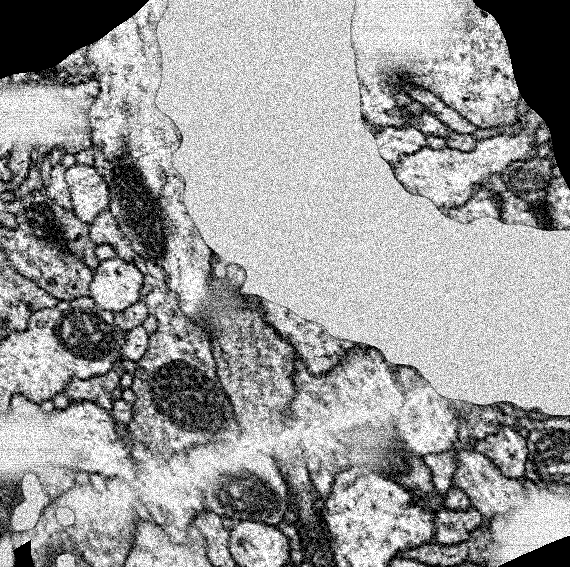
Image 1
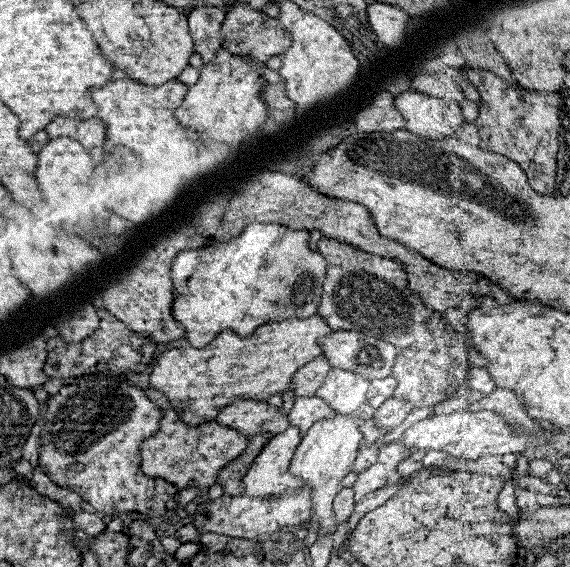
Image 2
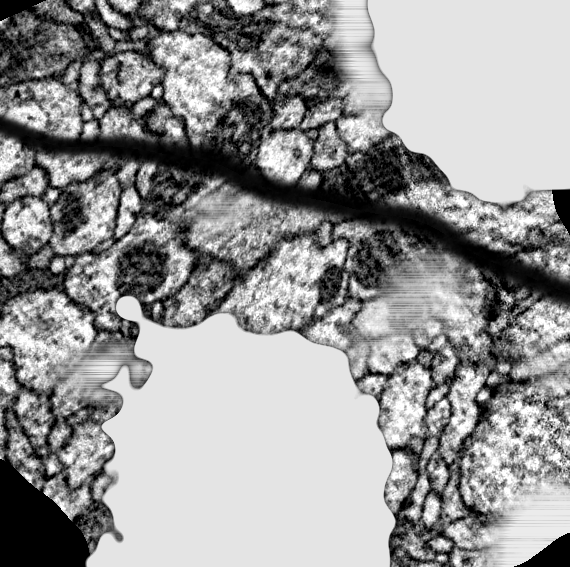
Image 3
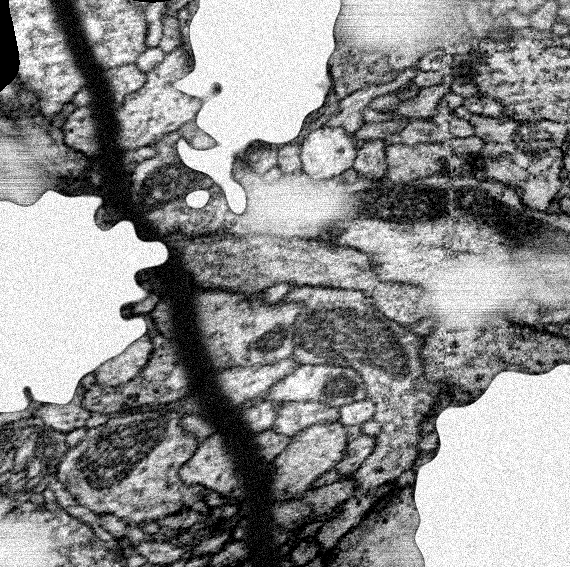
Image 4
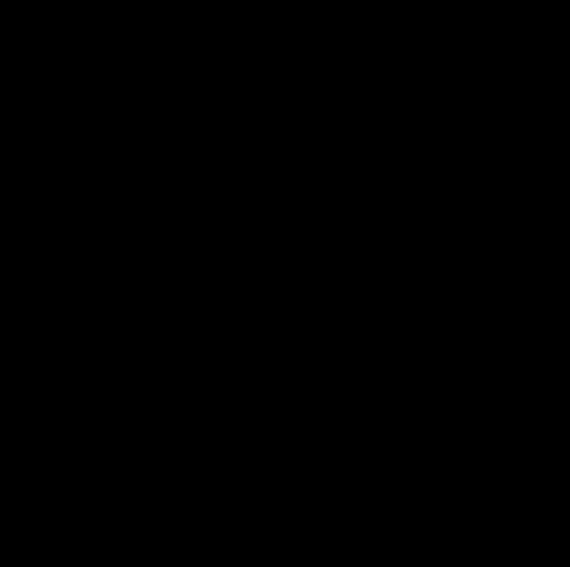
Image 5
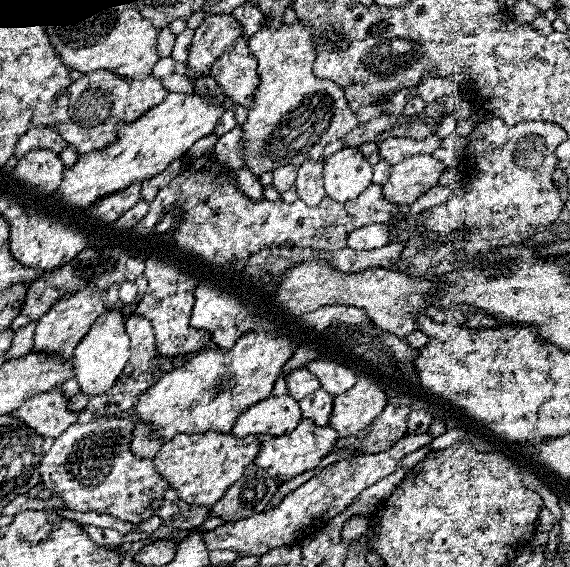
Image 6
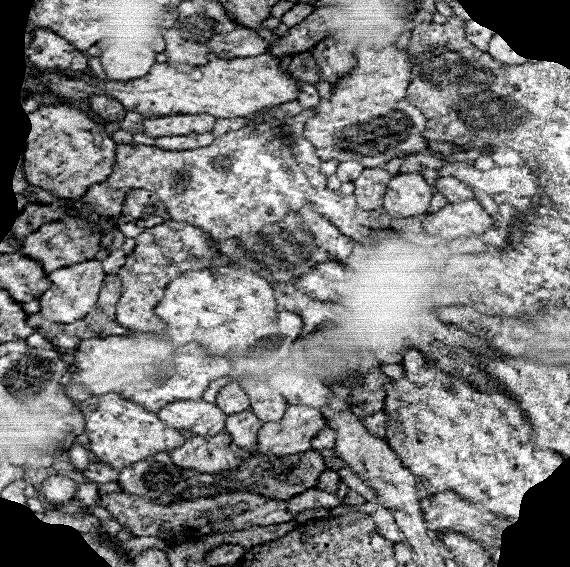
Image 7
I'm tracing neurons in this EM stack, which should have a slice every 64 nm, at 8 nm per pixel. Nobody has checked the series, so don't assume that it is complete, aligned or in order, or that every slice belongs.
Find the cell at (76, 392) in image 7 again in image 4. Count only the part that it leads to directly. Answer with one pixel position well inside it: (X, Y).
(197, 425)

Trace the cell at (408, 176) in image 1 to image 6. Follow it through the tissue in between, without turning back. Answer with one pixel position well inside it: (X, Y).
(353, 411)

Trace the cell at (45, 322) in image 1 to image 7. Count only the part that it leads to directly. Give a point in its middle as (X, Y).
(364, 119)

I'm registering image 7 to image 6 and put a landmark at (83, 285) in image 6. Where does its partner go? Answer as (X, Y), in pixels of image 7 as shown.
(77, 224)

